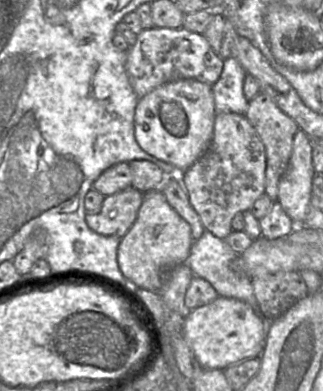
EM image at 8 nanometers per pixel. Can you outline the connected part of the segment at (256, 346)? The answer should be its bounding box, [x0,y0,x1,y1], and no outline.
[183,296,269,370]

